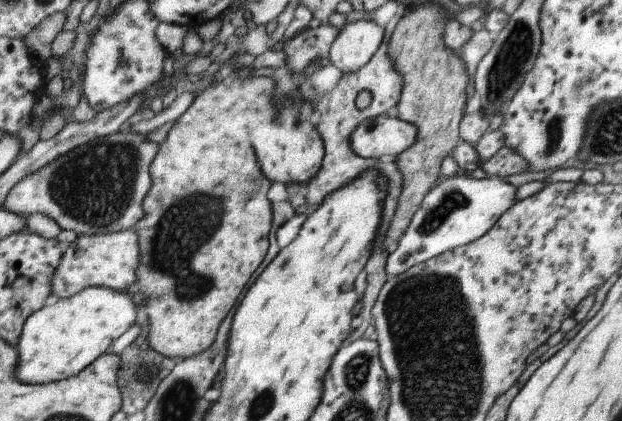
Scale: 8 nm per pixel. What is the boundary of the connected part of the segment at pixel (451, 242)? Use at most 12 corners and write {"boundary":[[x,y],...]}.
{"boundary":[[460,172],[438,182],[386,274],[487,234],[519,186]]}

